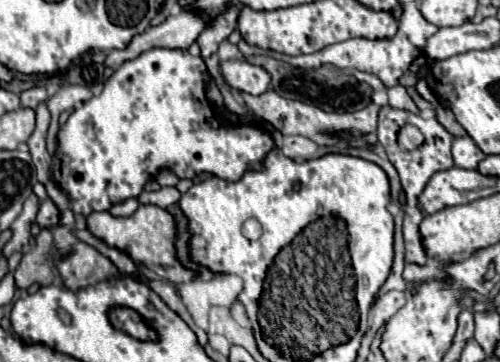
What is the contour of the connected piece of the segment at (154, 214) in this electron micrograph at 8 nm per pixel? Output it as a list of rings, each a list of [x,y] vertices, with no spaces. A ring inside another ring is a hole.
[[[140,204],[140,208],[134,212],[134,216],[128,218],[116,218],[108,212],[92,212],[88,216],[88,230],[98,236],[100,240],[104,240],[108,246],[114,246],[122,252],[126,252],[134,262],[142,262],[146,264],[152,272],[156,272],[160,278],[172,282],[172,284],[182,284],[182,282],[192,282],[198,272],[184,268],[178,258],[176,258],[176,222],[174,216],[160,208],[160,206],[144,206]]]

